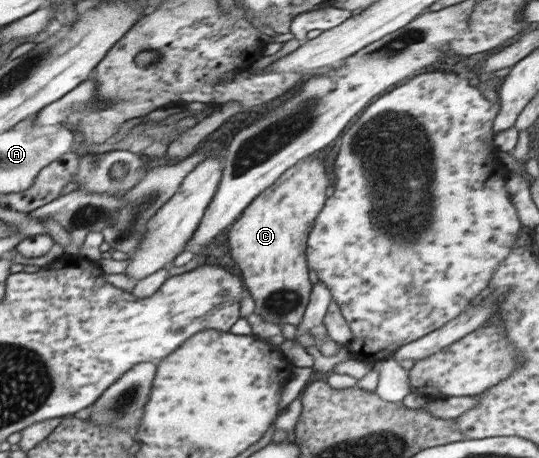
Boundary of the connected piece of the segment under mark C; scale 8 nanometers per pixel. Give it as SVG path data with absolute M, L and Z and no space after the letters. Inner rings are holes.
M316 156L303 158L281 174L281 177L272 186L254 198L230 228L228 236L232 258L236 266L240 268L242 278L256 304L255 314L262 316L266 322L280 326L291 324L297 327L304 318L313 286L308 277L310 270L305 253L308 232L311 231L318 213L323 209L328 186L324 162L318 160Z

